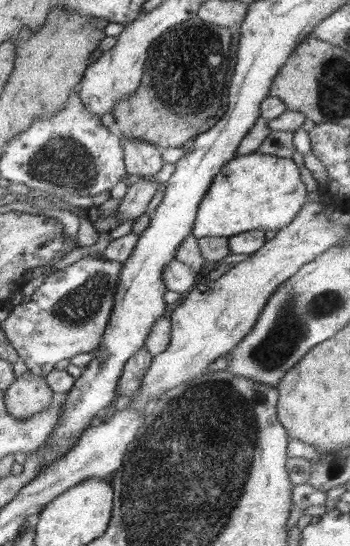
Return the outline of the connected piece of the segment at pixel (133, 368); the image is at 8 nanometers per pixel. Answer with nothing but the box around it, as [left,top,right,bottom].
[117,345,153,397]

